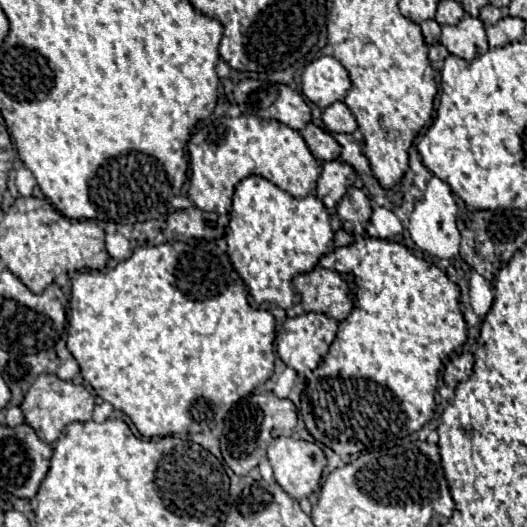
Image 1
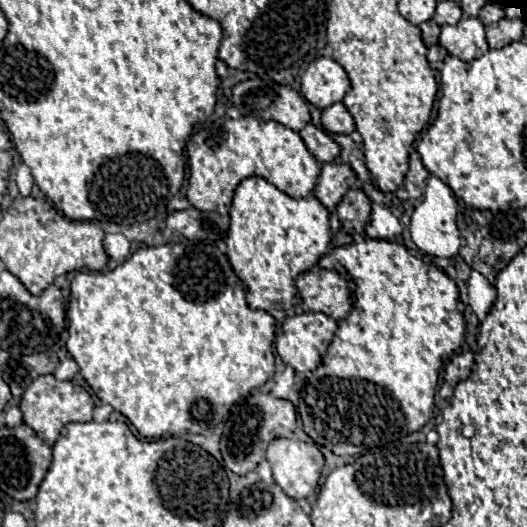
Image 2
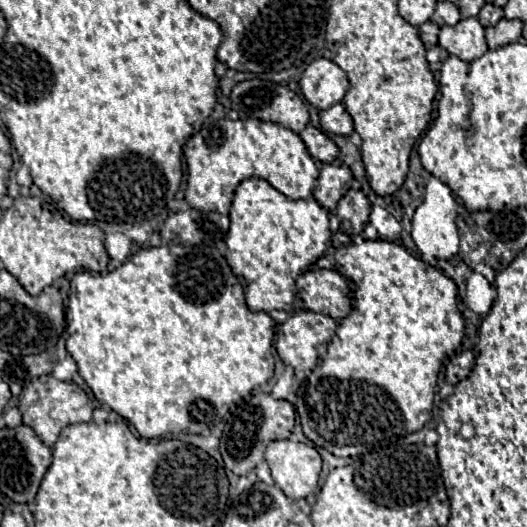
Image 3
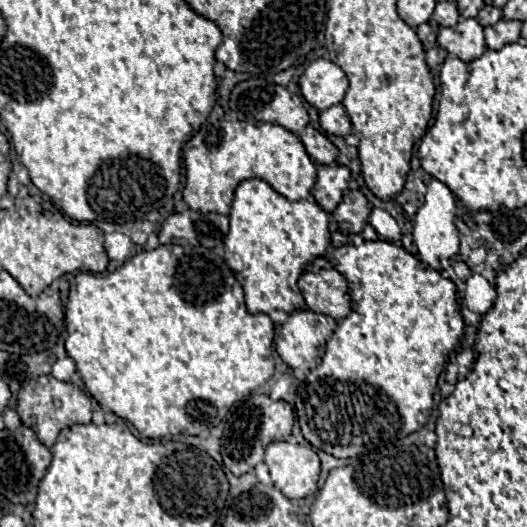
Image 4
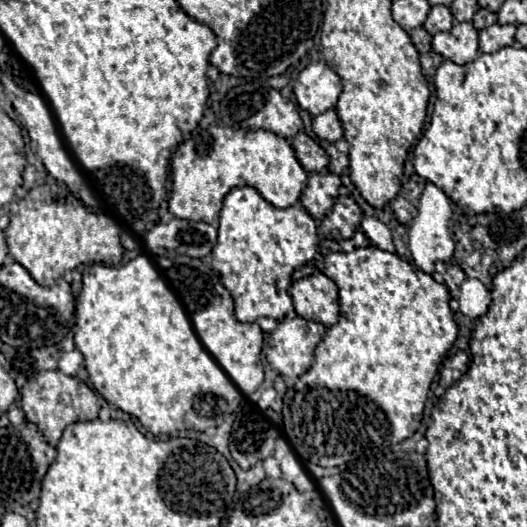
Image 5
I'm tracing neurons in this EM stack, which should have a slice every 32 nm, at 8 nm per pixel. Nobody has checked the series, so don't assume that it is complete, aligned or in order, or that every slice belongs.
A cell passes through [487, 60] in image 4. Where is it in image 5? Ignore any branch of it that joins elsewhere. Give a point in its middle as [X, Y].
[500, 132]

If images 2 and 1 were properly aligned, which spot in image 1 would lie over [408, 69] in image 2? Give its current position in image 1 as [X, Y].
[408, 69]

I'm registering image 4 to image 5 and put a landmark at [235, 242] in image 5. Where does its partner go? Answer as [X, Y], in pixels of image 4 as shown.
[246, 234]

